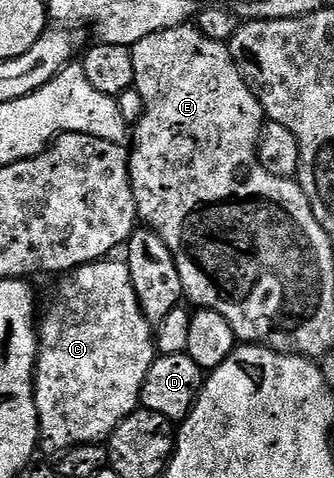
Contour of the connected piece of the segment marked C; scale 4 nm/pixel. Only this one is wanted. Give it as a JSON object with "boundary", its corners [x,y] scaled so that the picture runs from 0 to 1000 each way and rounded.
{"boundary":[[[314,540],[287,544],[275,552],[249,552],[243,561],[222,561],[177,579],[168,605],[144,628],[144,655],[123,659],[114,669],[114,734],[108,741],[108,782],[96,808],[96,822],[108,835],[114,883],[120,885],[120,918],[126,937],[165,950],[219,937],[225,929],[284,929],[308,923],[362,887],[395,862],[419,854],[419,818],[425,799],[437,799],[437,782],[473,743],[461,709],[458,680],[425,657],[413,619],[401,615],[401,590],[389,590],[389,565],[368,542]]]}

